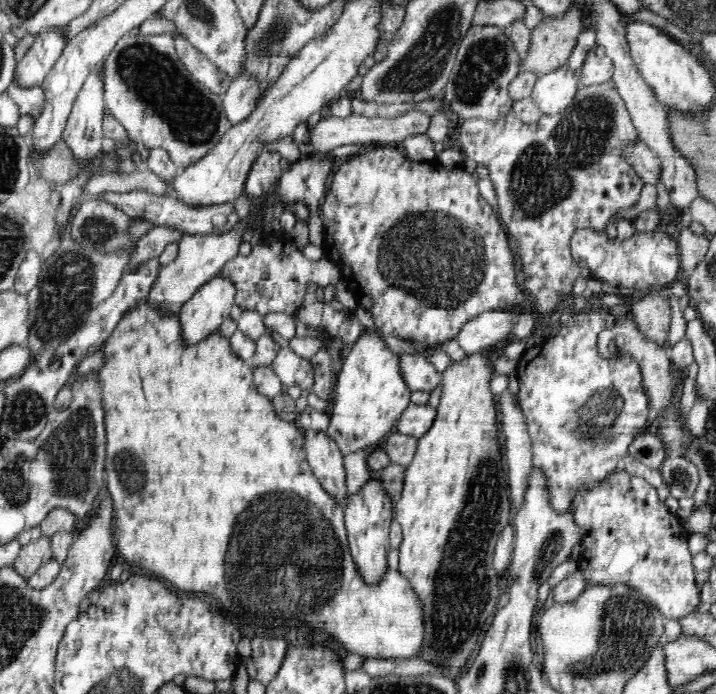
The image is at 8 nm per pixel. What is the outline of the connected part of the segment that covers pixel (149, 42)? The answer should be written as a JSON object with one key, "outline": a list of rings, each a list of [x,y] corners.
{"outline":[[[140,32],[123,35],[102,63],[104,77],[104,102],[114,117],[128,132],[134,143],[142,142],[146,148],[163,148],[179,171],[198,162],[217,143],[221,133],[230,128],[225,115],[222,95],[202,86],[178,57],[174,36],[163,33],[144,35]]]}

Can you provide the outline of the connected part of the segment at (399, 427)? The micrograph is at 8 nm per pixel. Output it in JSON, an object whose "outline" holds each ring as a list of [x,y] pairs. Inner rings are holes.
{"outline":[[[412,402],[400,418],[396,420],[394,432],[404,433],[407,435],[420,438],[424,436],[436,418],[436,407],[427,406],[427,404],[414,404]]]}

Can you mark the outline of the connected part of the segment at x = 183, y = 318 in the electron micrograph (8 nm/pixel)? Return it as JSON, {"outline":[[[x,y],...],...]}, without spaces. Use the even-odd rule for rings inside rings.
{"outline":[[[218,274],[184,302],[179,312],[181,340],[184,340],[184,344],[194,347],[219,330],[235,303],[236,291],[234,283]]]}

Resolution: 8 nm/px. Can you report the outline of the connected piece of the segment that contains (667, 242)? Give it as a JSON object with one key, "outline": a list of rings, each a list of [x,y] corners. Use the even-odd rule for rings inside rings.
{"outline":[[[576,229],[570,239],[571,255],[579,267],[589,268],[595,284],[610,282],[622,288],[641,288],[662,290],[668,282],[673,282],[680,272],[681,260],[678,241],[673,240],[671,232],[656,229],[652,232],[639,232],[628,240],[612,240],[606,231]]]}

